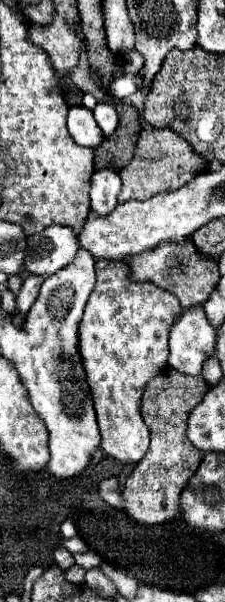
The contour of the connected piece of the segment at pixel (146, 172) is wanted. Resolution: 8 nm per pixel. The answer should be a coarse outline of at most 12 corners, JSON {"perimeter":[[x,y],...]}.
{"perimeter":[[168,128],[142,130],[120,202],[170,192],[208,170]]}

